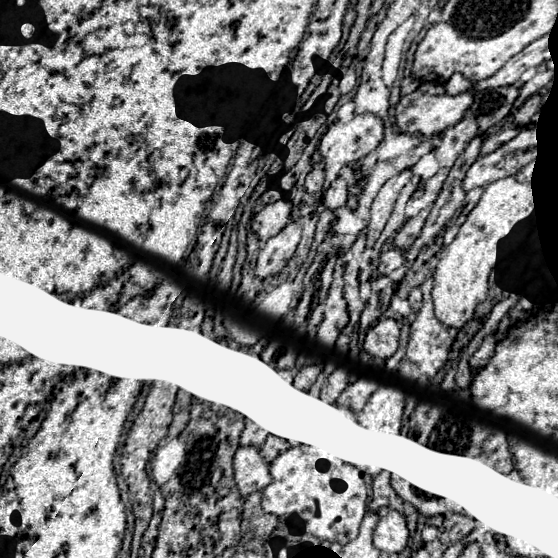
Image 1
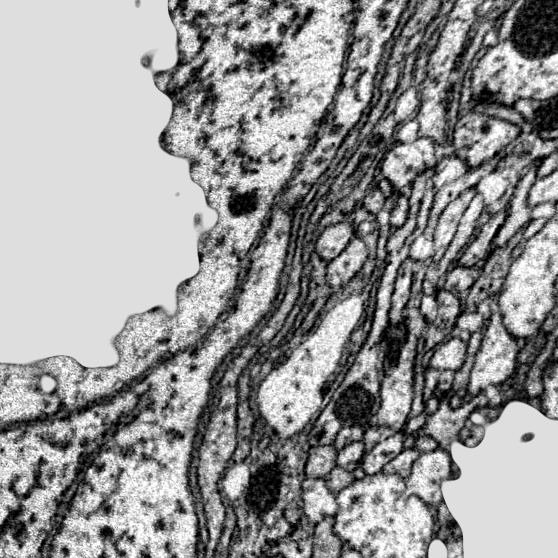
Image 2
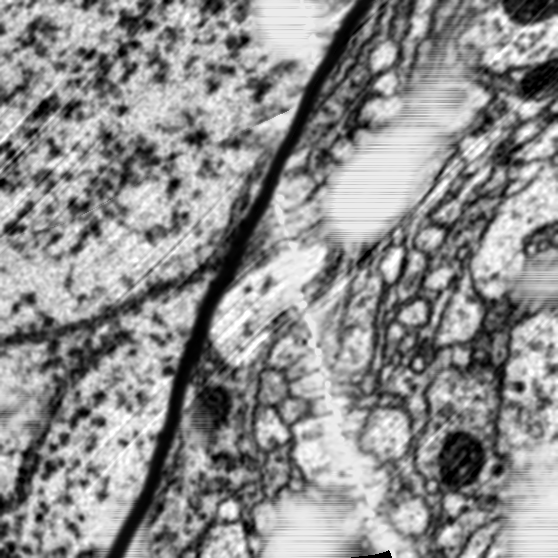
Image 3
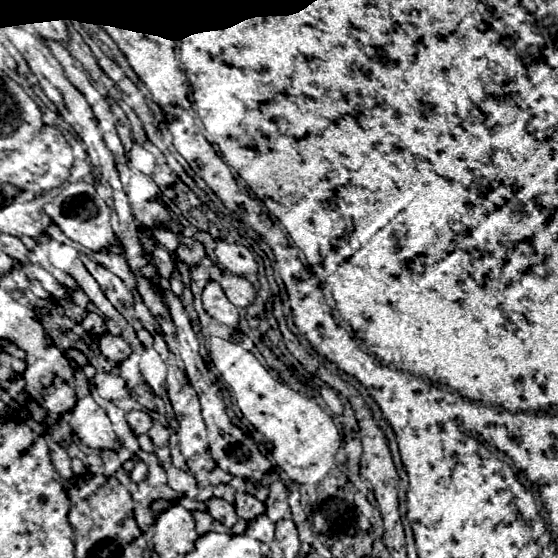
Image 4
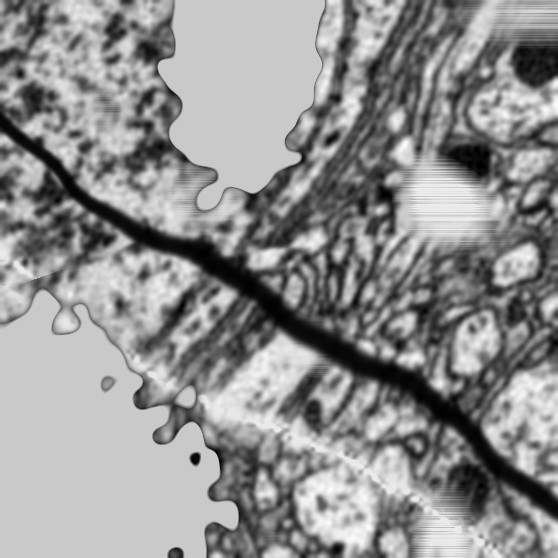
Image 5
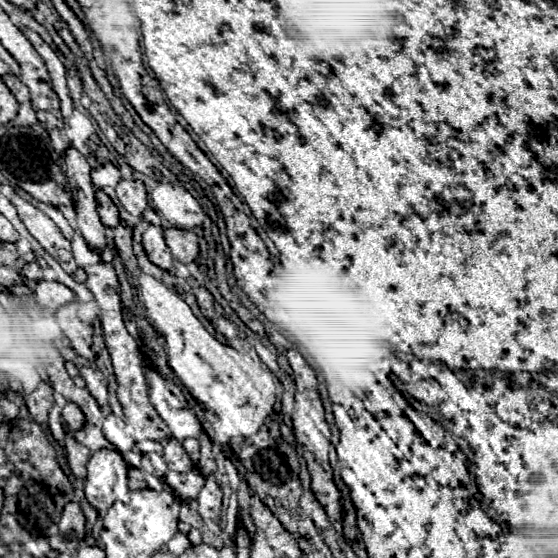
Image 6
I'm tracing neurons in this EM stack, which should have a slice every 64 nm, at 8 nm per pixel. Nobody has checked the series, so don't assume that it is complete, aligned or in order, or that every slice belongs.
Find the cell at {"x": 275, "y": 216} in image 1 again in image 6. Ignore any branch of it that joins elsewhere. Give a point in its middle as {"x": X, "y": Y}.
{"x": 184, "y": 244}

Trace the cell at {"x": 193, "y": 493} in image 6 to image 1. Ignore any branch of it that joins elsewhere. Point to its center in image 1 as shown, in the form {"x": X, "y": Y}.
{"x": 273, "y": 445}

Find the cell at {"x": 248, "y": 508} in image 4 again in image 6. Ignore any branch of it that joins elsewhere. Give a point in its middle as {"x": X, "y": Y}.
{"x": 177, "y": 459}

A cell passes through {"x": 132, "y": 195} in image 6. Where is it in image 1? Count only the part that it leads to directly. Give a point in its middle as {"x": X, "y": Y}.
{"x": 314, "y": 182}

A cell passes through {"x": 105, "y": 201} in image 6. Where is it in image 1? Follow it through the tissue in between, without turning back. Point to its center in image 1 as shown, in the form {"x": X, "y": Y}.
{"x": 334, "y": 197}

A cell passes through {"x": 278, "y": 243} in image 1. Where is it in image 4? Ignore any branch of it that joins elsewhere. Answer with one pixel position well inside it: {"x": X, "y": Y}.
{"x": 216, "y": 304}

